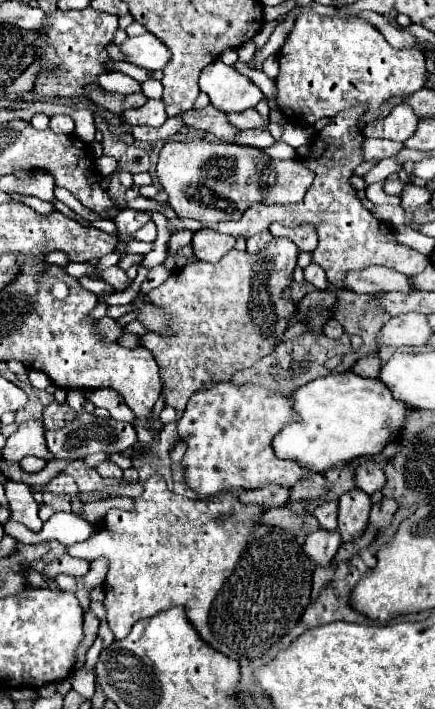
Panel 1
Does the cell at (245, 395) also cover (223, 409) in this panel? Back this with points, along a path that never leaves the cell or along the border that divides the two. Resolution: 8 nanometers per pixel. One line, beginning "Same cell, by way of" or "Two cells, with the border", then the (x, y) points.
Same cell, by way of (236, 398)

